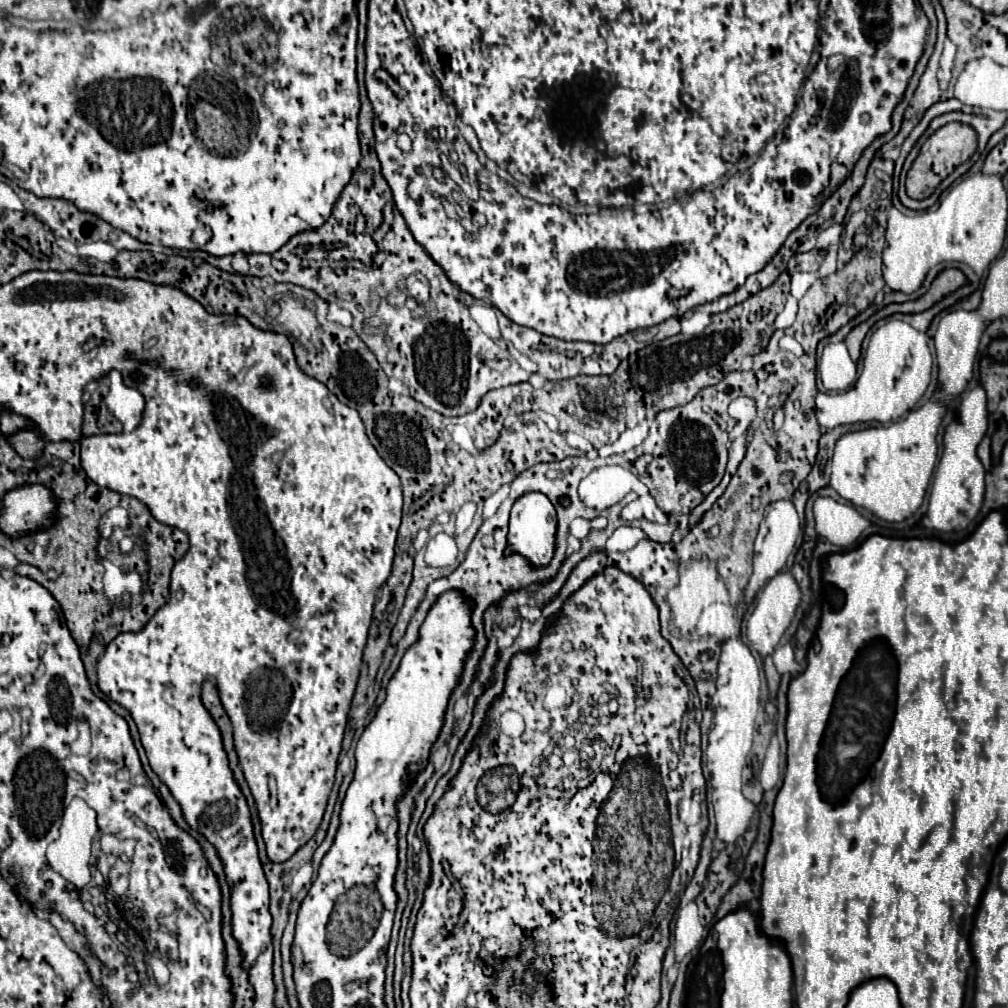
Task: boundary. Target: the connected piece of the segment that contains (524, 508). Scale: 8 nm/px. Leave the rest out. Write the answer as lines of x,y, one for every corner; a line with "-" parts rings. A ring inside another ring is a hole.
544,493
522,495
510,513
510,533
508,533
508,553
524,555
532,565
548,565
554,553
554,533
556,533
556,511

